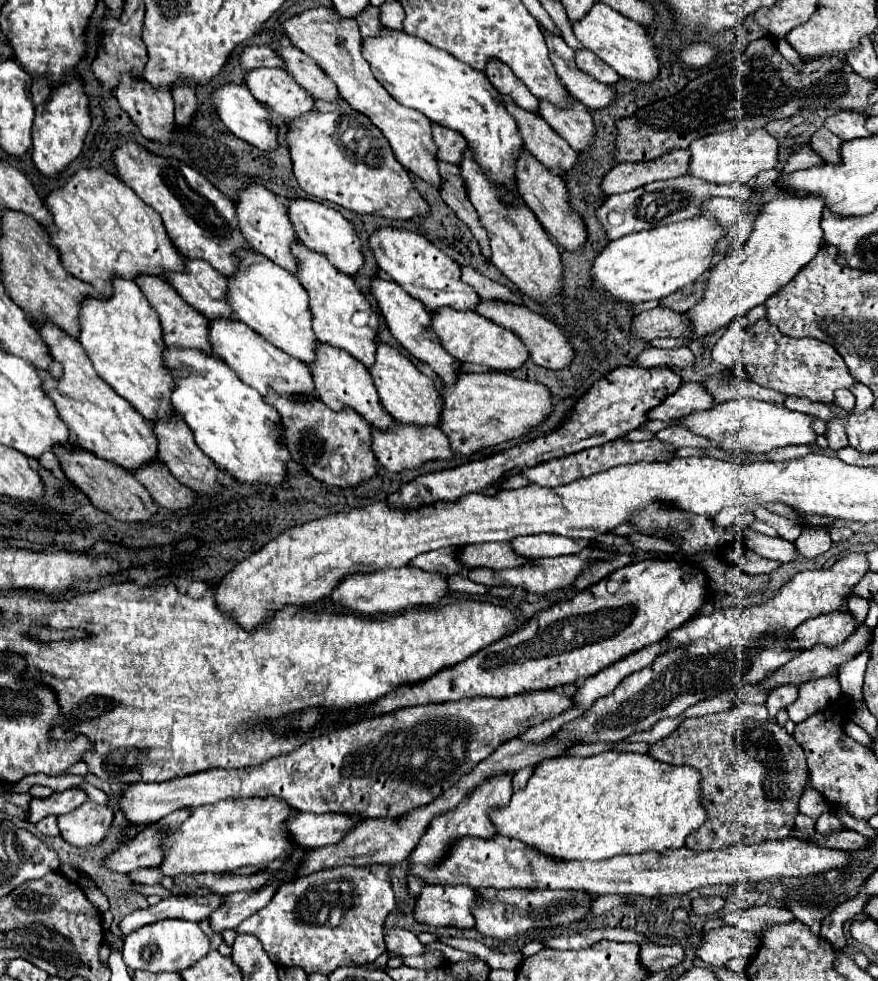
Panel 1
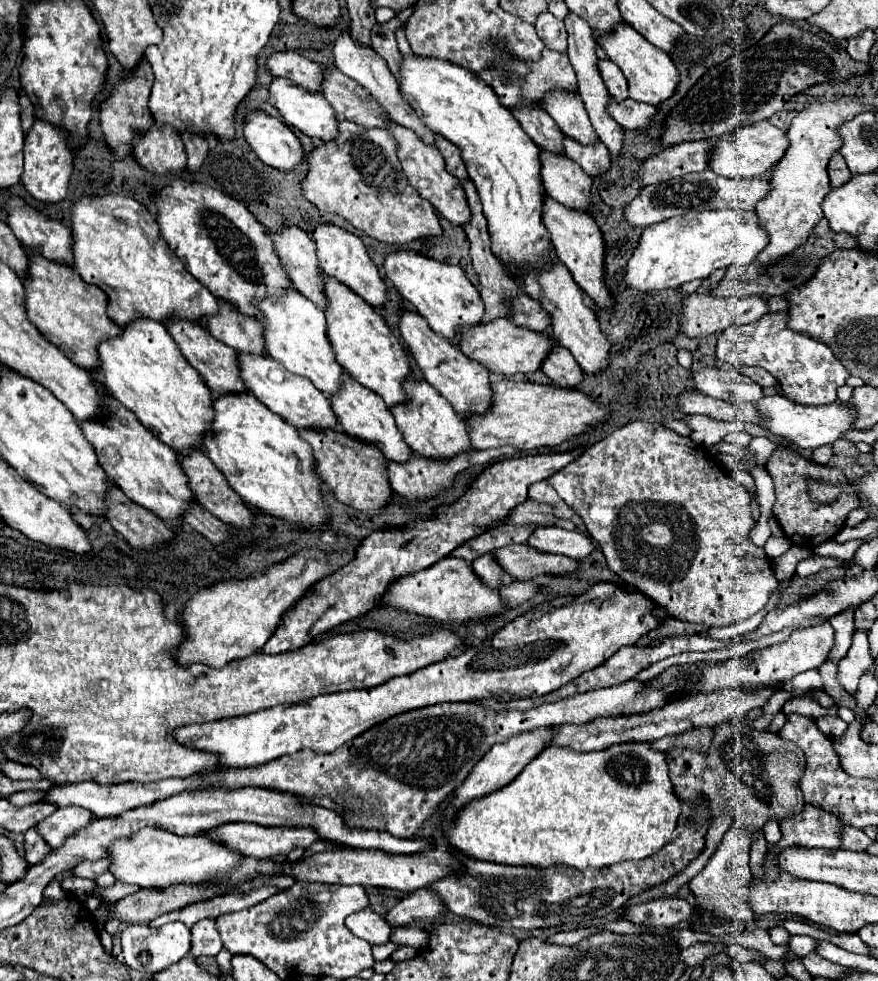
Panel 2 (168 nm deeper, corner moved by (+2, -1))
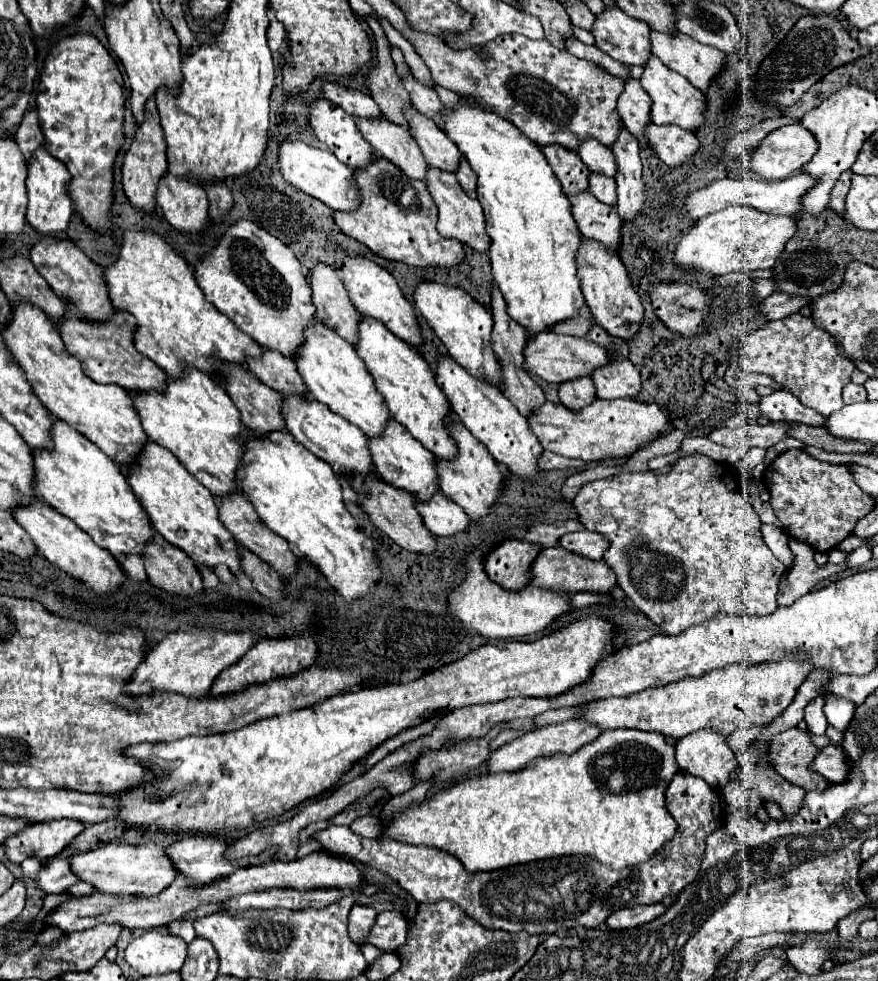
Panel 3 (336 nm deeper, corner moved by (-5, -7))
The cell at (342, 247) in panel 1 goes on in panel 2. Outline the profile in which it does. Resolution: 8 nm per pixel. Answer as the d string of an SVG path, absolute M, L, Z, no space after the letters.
M321 223L311 231L311 239L317 245L317 259L319 259L319 267L321 267L323 273L333 275L341 283L345 283L357 295L367 299L373 307L385 305L385 299L387 299L385 297L385 283L381 281L375 263L369 259L367 249L365 249L363 241L357 235L337 227L333 223Z

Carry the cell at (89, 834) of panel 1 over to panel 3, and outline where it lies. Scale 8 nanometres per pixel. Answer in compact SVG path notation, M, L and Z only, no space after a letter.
M48 821L44 825L28 825L4 841L6 859L20 865L28 857L38 857L40 861L56 857L64 851L76 835L84 831L80 821Z

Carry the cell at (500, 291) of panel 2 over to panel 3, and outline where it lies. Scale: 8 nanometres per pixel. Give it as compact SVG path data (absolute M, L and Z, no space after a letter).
M494 287L494 293L492 293L492 305L490 305L490 311L492 311L492 317L494 317L494 331L492 331L492 345L494 345L494 353L498 355L500 363L502 363L502 373L504 373L504 383L502 383L502 393L506 399L510 399L516 409L524 415L524 417L530 417L532 411L540 405L546 403L544 399L544 393L542 389L532 381L530 373L524 371L524 347L526 347L526 329L522 325L518 325L512 317L508 317L506 313L506 303L504 303L504 297L500 295L498 287Z

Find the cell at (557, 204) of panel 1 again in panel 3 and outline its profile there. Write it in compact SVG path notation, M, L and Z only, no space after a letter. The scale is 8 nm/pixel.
M582 237L582 247L578 251L578 279L582 283L586 305L590 307L590 313L596 319L596 323L616 339L634 339L644 319L644 307L638 293L632 287L632 281L628 279L620 257L610 255L598 241Z

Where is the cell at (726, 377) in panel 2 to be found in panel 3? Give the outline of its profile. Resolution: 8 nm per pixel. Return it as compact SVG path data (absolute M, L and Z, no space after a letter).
M786 389L774 391L768 397L762 397L760 411L770 421L798 421L798 423L812 425L812 427L822 427L822 425L826 425L826 419L828 419L828 417L816 413L814 409L800 405L800 401Z

